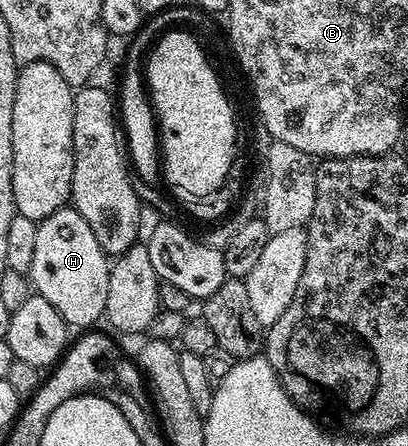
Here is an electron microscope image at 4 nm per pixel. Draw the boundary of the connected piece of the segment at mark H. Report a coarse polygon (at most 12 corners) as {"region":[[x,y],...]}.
{"region":[[72,205],[38,222],[28,274],[70,328],[102,322],[110,256]]}

